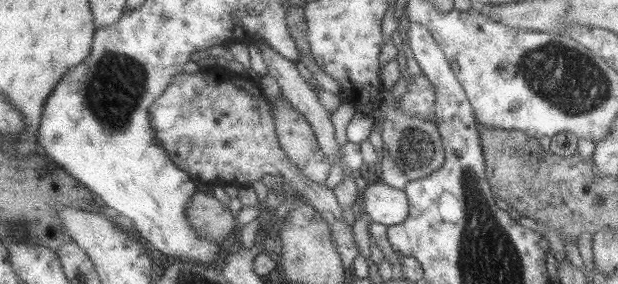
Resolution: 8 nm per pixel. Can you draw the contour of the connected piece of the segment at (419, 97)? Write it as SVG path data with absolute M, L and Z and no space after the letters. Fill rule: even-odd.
M425 72L412 77L412 82L398 104L407 114L415 116L415 119L431 120L431 116L436 114L435 106L439 100L437 85Z

